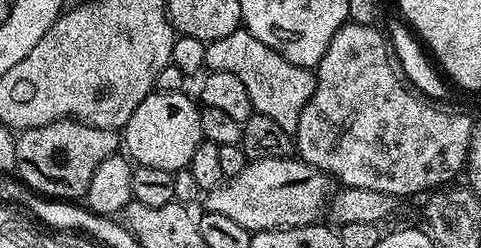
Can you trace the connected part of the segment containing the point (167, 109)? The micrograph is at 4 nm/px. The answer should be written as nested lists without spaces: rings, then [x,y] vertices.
[[[151,91],[148,97],[130,114],[130,122],[122,129],[122,148],[129,161],[136,166],[154,166],[158,170],[174,173],[179,168],[187,168],[194,158],[194,150],[202,143],[200,135],[200,108],[197,101],[187,96],[187,91],[158,92]]]

